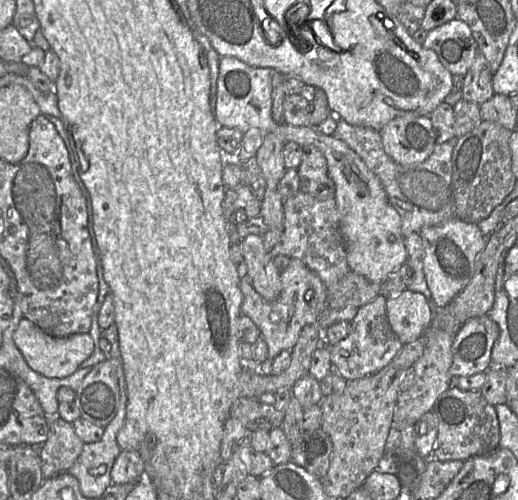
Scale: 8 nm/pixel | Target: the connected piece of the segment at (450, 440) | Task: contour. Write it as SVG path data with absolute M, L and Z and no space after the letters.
M457 386L451 387L438 398L432 410L438 419L432 458L438 461L465 461L499 447L500 428L496 410L485 400L480 390L464 391Z

